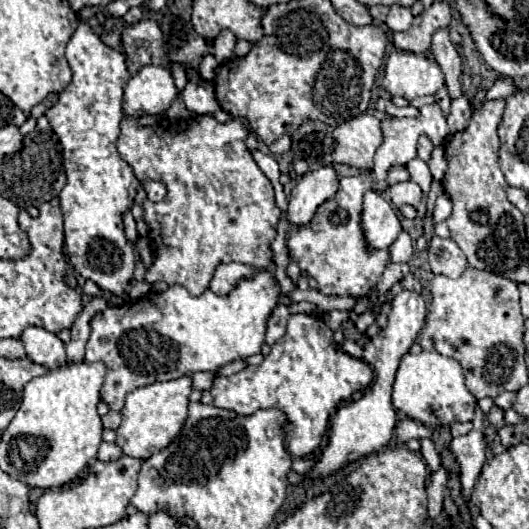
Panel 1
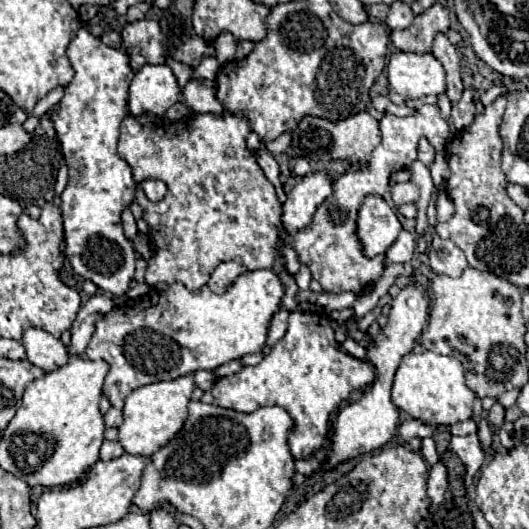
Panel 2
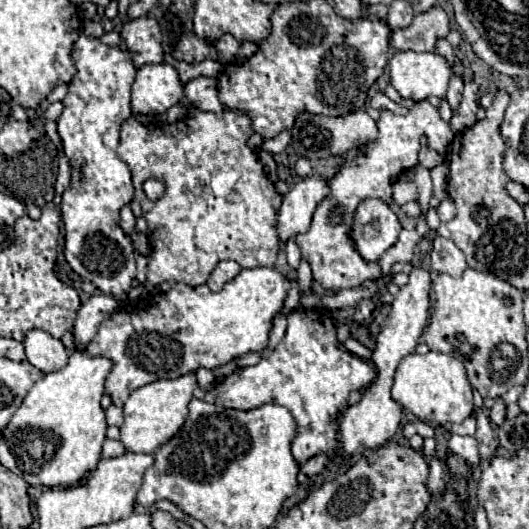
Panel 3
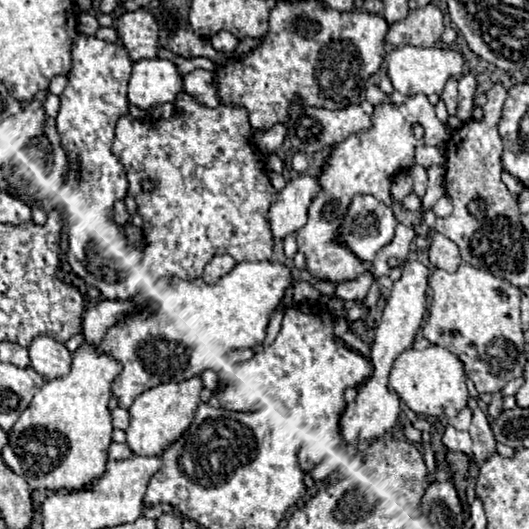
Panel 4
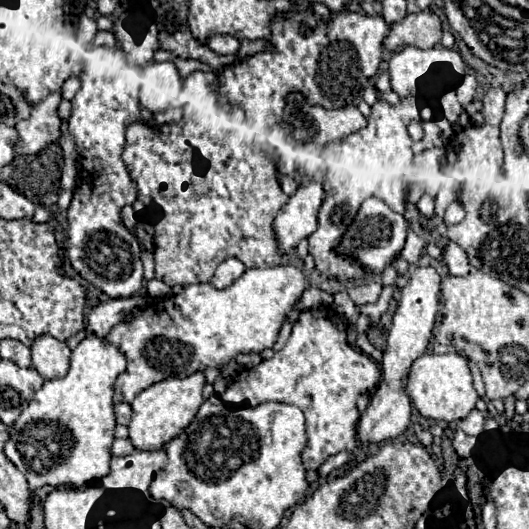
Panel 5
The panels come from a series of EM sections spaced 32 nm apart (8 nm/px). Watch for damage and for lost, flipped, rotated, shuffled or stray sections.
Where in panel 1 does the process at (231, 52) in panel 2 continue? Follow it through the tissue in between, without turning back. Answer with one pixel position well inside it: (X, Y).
(225, 45)

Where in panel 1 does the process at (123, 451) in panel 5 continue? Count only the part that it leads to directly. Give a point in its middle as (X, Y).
(109, 452)

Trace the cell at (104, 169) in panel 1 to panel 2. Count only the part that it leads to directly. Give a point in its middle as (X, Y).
(100, 185)

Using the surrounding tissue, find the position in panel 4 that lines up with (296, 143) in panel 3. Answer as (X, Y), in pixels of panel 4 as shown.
(292, 139)

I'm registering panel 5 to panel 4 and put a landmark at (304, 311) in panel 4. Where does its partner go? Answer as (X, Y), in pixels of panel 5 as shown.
(314, 317)

